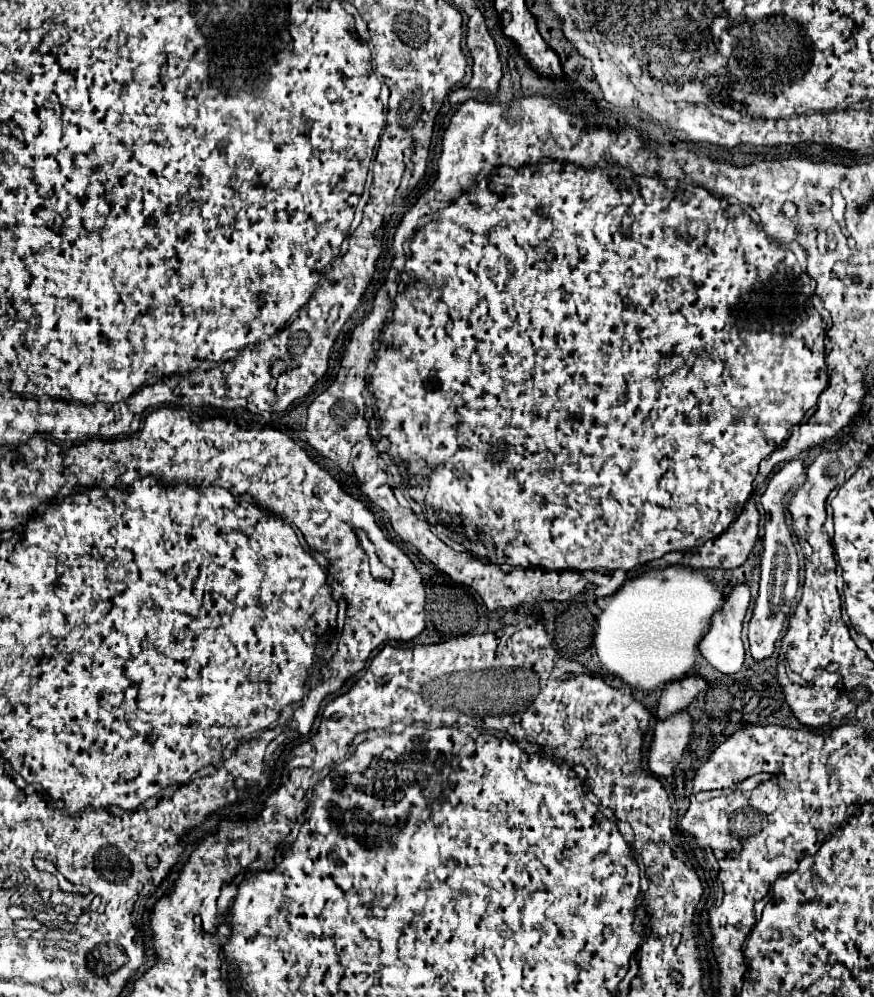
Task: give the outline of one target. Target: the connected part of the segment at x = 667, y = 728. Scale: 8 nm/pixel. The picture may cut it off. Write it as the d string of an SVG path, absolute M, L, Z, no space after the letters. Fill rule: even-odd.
M689 711L659 721L655 725L653 743L649 749L649 769L659 777L671 777L675 773L671 767L681 761L691 741L691 733L693 717L689 715Z

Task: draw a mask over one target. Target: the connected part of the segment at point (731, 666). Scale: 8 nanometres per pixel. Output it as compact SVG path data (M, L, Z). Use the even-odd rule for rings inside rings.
M739 583L735 585L733 593L729 595L729 599L725 601L721 613L715 613L713 621L711 621L711 629L707 631L707 635L703 637L703 641L699 643L699 651L701 655L721 673L727 673L727 675L733 675L737 673L741 667L743 667L743 661L745 661L745 649L743 649L743 641L741 641L741 625L743 625L743 617L747 613L747 607L749 607L749 599L751 599L751 593L749 593L749 585L747 583Z

